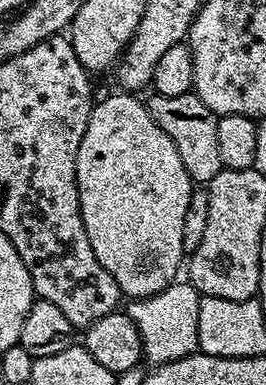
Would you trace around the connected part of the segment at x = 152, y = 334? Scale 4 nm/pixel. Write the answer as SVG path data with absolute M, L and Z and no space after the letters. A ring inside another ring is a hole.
M176 281L165 289L161 289L161 293L157 293L153 297L137 299L126 304L128 307L125 307L125 313L135 322L135 328L141 333L143 354L148 360L152 359L152 364L168 363L186 355L196 354L199 351L197 315L200 298L199 292L191 286L190 282Z

